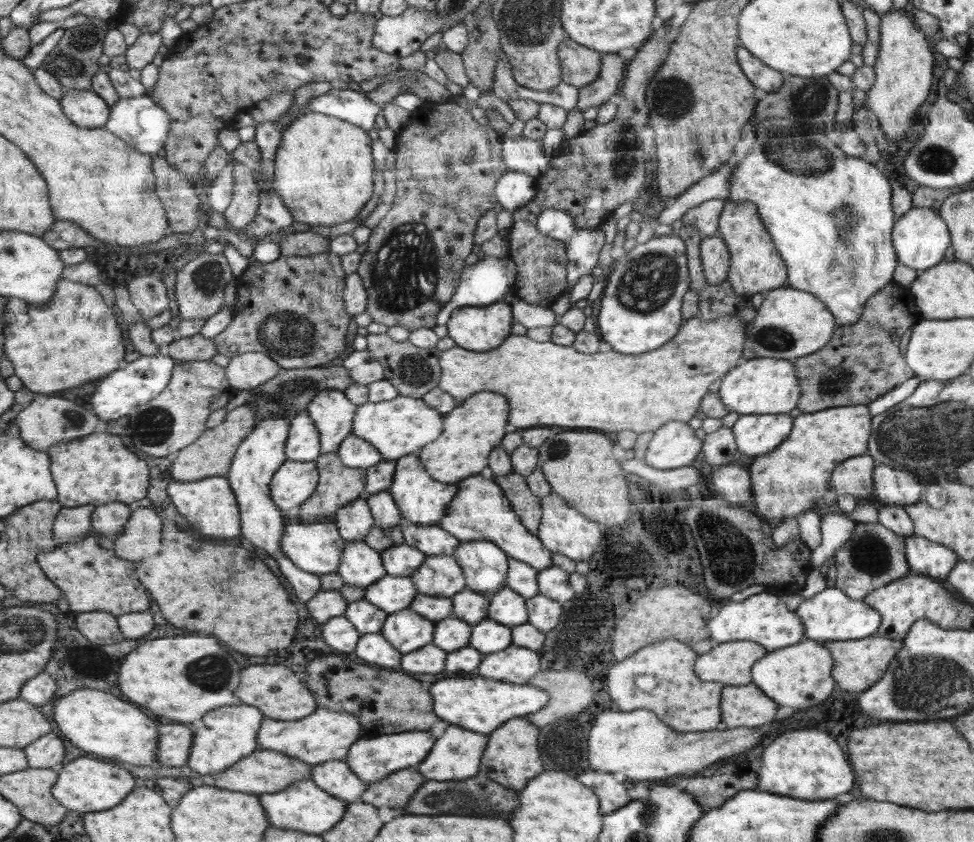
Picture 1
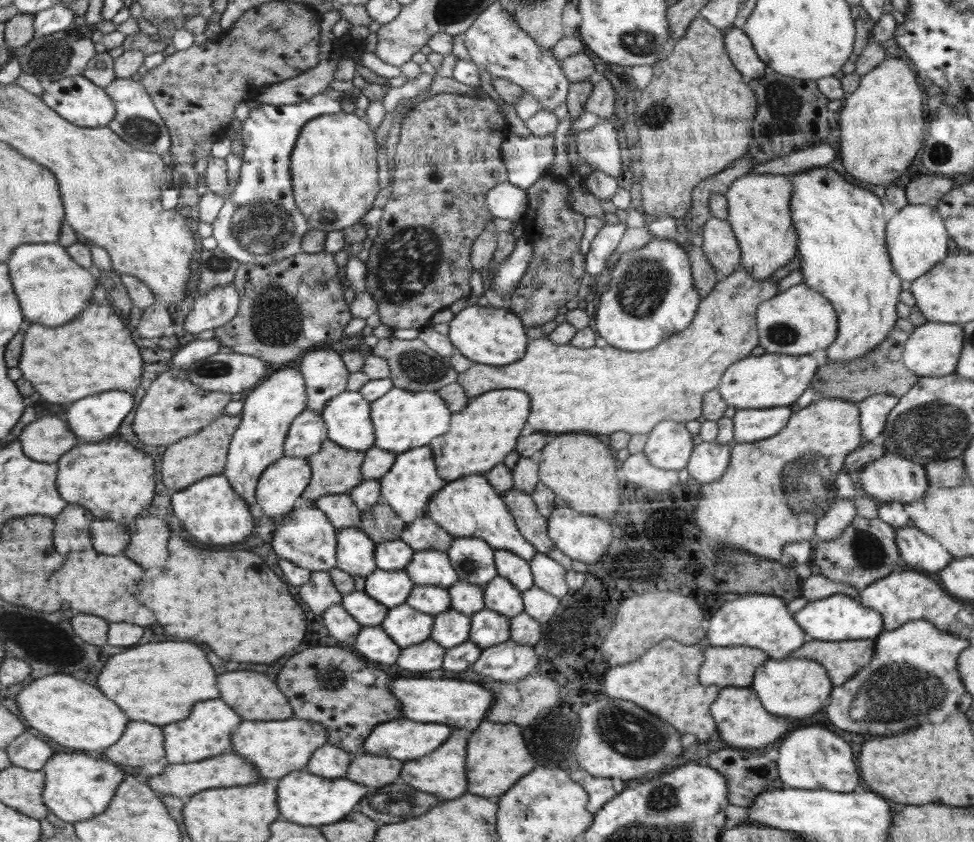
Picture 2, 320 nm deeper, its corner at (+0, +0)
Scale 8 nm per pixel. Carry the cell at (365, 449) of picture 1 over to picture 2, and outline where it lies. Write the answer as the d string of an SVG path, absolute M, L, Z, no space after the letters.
M346 390L334 395L320 416L328 427L328 440L341 447L365 452L375 445L372 403L360 391Z

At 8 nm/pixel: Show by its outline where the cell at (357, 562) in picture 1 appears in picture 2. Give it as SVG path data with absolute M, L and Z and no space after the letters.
M360 527L342 528L338 537L337 567L353 577L368 577L378 569L376 546Z

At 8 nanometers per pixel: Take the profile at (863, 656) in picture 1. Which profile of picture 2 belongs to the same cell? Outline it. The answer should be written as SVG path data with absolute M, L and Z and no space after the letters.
M876 638L861 641L806 641L800 649L793 650L789 657L809 658L825 666L834 674L834 686L844 685L875 656Z

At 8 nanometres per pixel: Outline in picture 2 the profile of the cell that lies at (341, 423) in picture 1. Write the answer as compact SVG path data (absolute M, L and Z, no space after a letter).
M331 347L312 350L297 367L305 378L308 408L319 415L334 395L347 390L349 372L341 355Z

